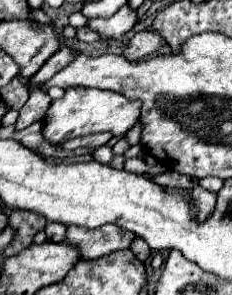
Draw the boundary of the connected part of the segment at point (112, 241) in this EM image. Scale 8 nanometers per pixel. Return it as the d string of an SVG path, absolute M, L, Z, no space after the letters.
M103 225L97 229L69 227L65 241L79 247L83 259L99 259L113 251L129 249L135 235L131 231L121 231L115 225Z

